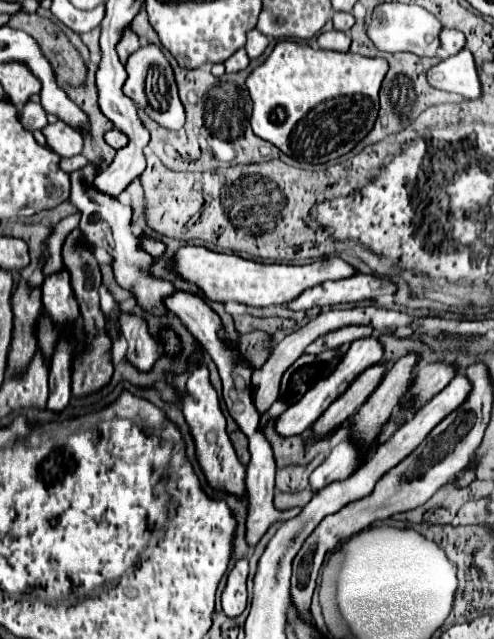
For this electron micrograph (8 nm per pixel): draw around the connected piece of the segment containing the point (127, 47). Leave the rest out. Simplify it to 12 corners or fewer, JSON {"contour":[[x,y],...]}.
{"contour":[[131,29],[123,31],[117,43],[119,59],[125,63],[141,47]]}

